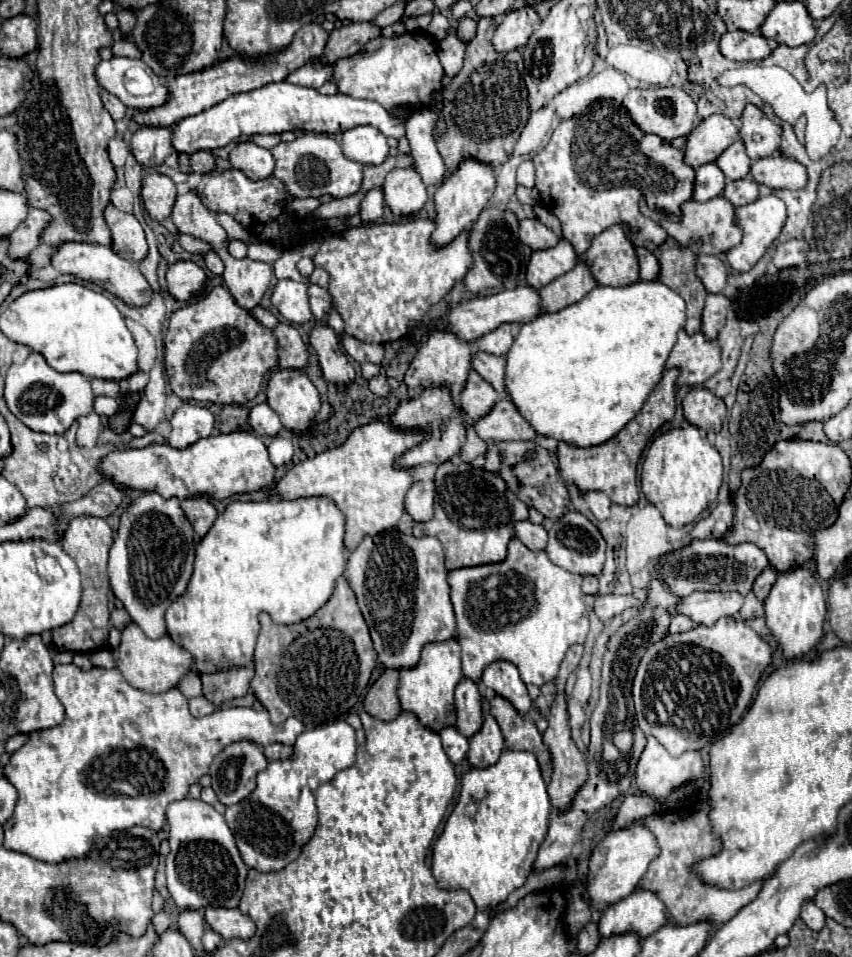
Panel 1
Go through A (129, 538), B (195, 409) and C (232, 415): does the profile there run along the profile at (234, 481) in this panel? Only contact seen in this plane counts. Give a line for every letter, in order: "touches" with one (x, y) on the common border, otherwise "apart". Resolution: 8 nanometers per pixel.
A: touches (163, 496)
B: touches (190, 444)
C: touches (229, 432)

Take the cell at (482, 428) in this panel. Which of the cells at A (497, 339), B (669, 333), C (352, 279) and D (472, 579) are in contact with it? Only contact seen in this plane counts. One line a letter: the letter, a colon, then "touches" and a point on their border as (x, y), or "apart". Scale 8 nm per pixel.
A: apart
B: touches (523, 415)
C: apart
D: apart

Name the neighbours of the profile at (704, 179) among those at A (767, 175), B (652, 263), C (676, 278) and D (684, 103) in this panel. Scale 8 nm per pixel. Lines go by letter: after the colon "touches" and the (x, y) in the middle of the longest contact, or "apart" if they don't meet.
A: apart
B: apart
C: apart
D: apart

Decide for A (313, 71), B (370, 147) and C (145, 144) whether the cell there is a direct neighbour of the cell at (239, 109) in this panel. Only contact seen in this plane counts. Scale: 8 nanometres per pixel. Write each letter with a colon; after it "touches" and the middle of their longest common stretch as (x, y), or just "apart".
A: touches (300, 85)
B: touches (371, 126)
C: touches (171, 139)

